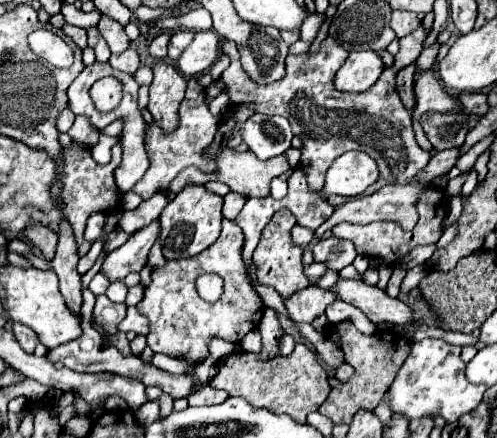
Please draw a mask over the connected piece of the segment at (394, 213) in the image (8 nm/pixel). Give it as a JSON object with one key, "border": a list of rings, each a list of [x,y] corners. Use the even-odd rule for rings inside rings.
{"border":[[[386,185],[382,187],[380,191],[372,193],[370,197],[358,197],[354,201],[348,201],[344,205],[338,205],[332,213],[330,219],[326,219],[316,231],[314,235],[320,239],[324,235],[324,231],[332,229],[334,225],[346,221],[346,223],[374,223],[374,221],[396,221],[402,225],[404,231],[410,231],[414,229],[416,221],[418,221],[418,213],[414,209],[414,203],[418,201],[420,197],[420,189],[418,185]]]}

